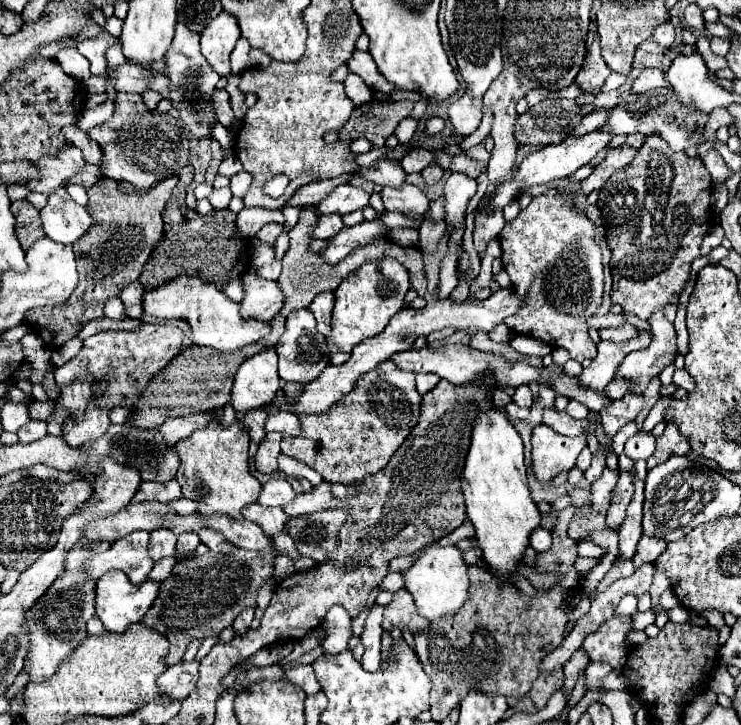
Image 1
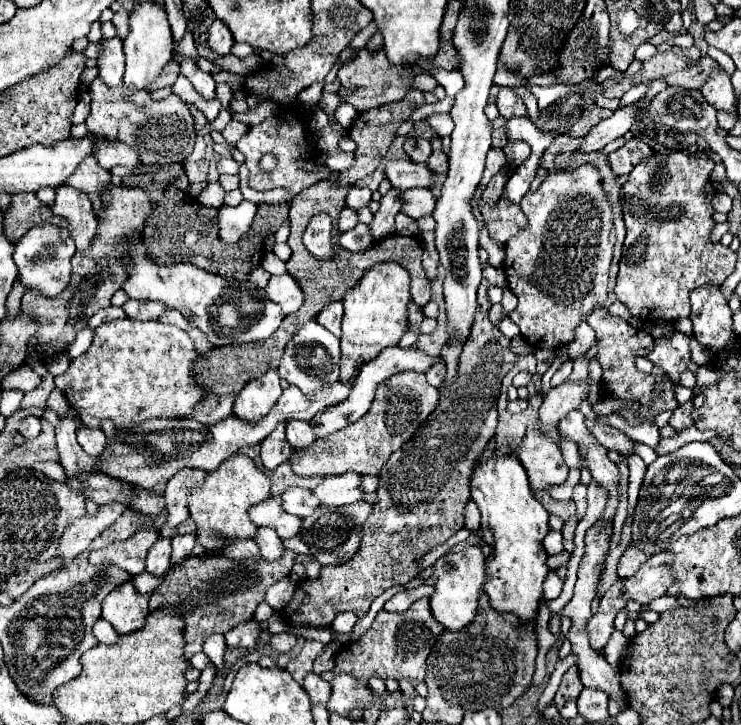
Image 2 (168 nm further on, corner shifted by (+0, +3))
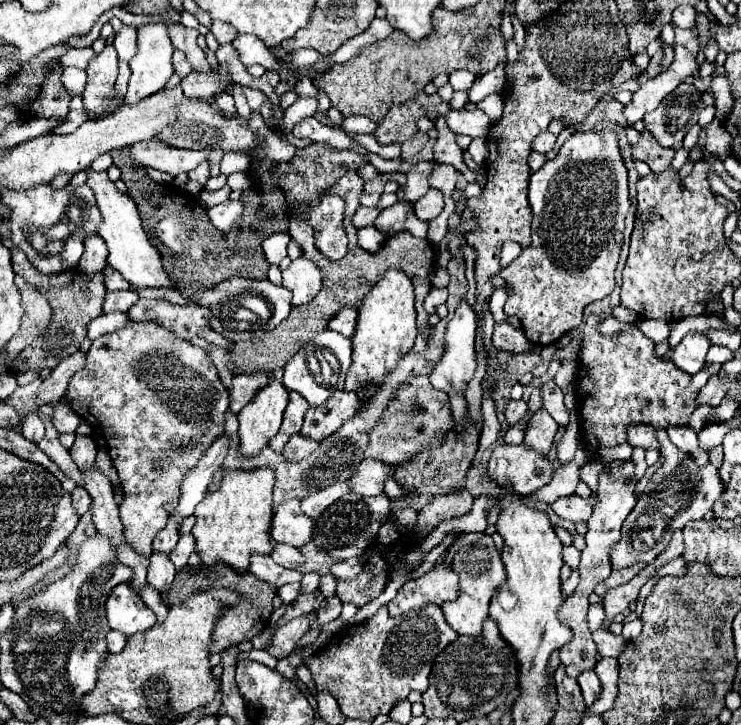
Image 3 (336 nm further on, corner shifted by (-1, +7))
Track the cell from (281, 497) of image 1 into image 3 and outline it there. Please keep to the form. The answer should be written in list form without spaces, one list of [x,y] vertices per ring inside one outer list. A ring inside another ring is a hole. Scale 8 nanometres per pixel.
[[[345,480],[345,482],[337,482],[337,484],[329,486],[329,488],[325,488],[325,490],[319,490],[319,492],[315,492],[315,494],[307,496],[307,500],[301,502],[301,510],[303,510],[311,520],[317,520],[317,518],[325,512],[325,508],[327,508],[329,504],[333,504],[335,500],[339,500],[339,498],[341,498],[343,494],[347,494],[347,492],[349,492],[347,480]]]

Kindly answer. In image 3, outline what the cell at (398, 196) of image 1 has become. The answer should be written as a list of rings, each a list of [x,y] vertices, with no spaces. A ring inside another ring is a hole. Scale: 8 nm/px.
[[[431,188],[423,198],[419,198],[419,200],[415,202],[415,216],[417,216],[419,220],[429,222],[429,220],[433,220],[433,218],[437,218],[437,216],[441,214],[443,206],[445,206],[445,204],[443,204],[443,194],[441,194],[439,190]]]

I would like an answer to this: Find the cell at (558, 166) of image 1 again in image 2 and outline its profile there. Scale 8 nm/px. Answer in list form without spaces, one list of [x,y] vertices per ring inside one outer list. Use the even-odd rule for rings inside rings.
[[[648,98],[640,100],[638,104],[630,104],[630,106],[624,106],[624,108],[618,108],[610,118],[602,120],[600,124],[596,124],[580,142],[580,152],[582,154],[588,154],[588,152],[594,152],[594,150],[600,150],[604,148],[606,144],[610,144],[612,140],[624,136],[632,122],[634,122],[634,116],[638,110],[646,108],[650,104]]]

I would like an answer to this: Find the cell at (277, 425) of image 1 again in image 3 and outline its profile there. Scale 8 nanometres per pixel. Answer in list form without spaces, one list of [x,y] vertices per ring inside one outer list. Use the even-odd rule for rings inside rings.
[[[295,434],[291,440],[289,440],[289,444],[283,448],[283,456],[287,458],[287,460],[291,460],[291,462],[297,462],[297,460],[301,460],[301,458],[307,458],[311,452],[315,452],[319,448],[319,444],[317,442],[313,442],[313,440],[307,440],[305,436],[301,436],[301,434]]]

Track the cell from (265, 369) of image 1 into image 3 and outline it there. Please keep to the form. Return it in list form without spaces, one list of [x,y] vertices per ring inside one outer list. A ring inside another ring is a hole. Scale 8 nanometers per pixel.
[[[273,380],[271,386],[259,390],[253,402],[239,412],[241,456],[257,456],[269,444],[269,440],[279,432],[287,402],[287,388],[279,380]]]

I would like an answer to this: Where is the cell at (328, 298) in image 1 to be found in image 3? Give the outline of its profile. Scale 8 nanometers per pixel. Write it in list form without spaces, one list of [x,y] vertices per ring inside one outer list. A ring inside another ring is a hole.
[[[345,308],[341,310],[335,320],[331,320],[329,328],[343,334],[345,338],[351,338],[353,332],[355,332],[355,326],[357,326],[357,310],[351,310],[351,308]]]

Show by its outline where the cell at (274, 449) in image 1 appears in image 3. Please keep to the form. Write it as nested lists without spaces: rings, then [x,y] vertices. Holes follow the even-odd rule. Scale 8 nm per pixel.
[[[289,392],[289,406],[287,406],[287,410],[285,410],[281,430],[279,430],[277,436],[273,436],[271,442],[269,442],[269,446],[271,446],[275,452],[281,452],[283,446],[287,444],[287,440],[301,430],[301,424],[303,424],[303,418],[305,418],[307,408],[309,408],[309,404],[307,404],[297,392]]]

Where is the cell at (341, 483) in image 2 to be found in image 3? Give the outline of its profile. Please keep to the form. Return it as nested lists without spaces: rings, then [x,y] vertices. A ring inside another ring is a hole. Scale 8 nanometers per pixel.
[[[363,460],[359,470],[349,478],[351,492],[361,496],[377,496],[383,492],[383,484],[387,478],[391,478],[395,472],[395,466],[379,462],[379,460]]]

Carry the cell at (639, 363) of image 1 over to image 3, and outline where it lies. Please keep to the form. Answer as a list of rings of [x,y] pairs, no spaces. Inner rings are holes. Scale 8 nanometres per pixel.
[[[689,332],[677,348],[671,350],[671,360],[687,374],[697,374],[705,366],[705,356],[709,350],[709,340],[703,334]]]

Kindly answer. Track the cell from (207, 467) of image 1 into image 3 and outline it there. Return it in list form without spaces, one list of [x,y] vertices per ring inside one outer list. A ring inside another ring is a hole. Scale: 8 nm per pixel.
[[[269,468],[259,470],[231,470],[221,480],[221,488],[209,492],[195,508],[195,526],[191,534],[195,536],[195,552],[201,556],[203,566],[225,564],[237,572],[249,570],[249,560],[255,554],[269,556],[271,540],[269,526],[273,518],[271,510],[271,486],[275,478]]]

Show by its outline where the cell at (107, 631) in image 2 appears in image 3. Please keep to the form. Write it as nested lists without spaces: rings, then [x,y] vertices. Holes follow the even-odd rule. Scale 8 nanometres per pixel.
[[[111,630],[109,634],[107,634],[107,646],[109,646],[109,652],[121,652],[123,648],[125,648],[125,644],[127,644],[127,636],[125,634],[121,634],[121,632],[115,632],[115,630]]]

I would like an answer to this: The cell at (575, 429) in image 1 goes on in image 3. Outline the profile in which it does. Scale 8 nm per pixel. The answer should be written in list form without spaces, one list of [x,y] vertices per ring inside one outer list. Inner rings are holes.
[[[645,424],[627,428],[627,442],[631,446],[643,446],[645,450],[649,450],[649,448],[657,448],[659,450],[659,446],[661,446],[657,436],[655,436],[655,428],[653,426],[645,426]]]

